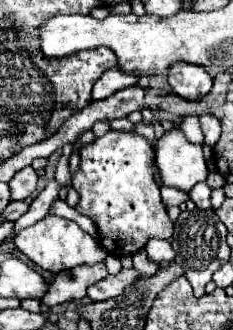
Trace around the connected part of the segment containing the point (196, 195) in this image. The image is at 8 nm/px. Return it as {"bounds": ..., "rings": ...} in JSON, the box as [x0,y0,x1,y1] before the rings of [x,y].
{"bounds":[190,182,212,210],"rings":[[[200,182],[200,184],[196,184],[192,190],[190,190],[190,200],[198,206],[198,208],[202,208],[202,210],[208,210],[208,208],[212,208],[210,206],[210,186],[206,184],[206,182]]]}

